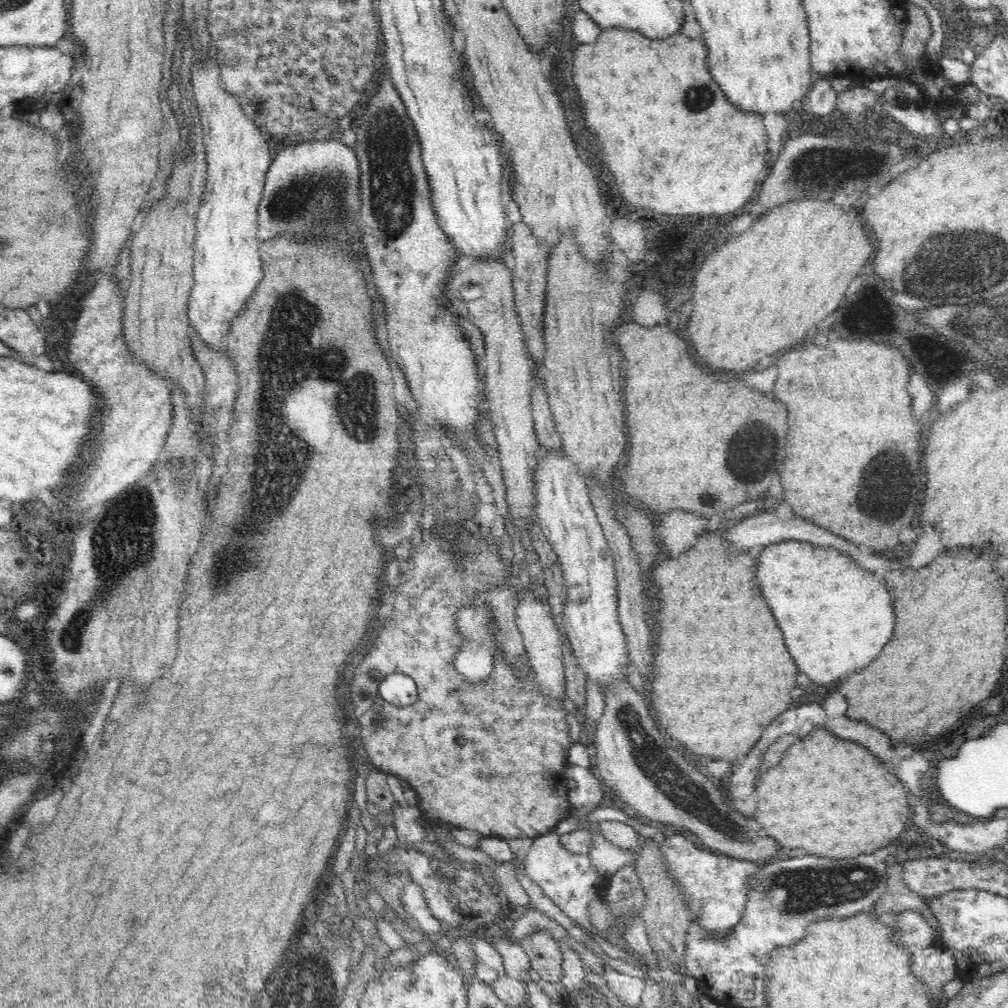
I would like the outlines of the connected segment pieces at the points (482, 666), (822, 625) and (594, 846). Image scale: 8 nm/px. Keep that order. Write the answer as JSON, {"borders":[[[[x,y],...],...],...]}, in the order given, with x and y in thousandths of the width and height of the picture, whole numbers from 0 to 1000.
{"borders":[[[[460,603],[454,607],[454,625],[462,633],[462,639],[456,643],[452,663],[466,677],[482,675],[490,663],[490,649],[496,645],[496,639],[490,635],[484,621],[482,603]]],[[[772,538],[758,544],[752,552],[750,575],[756,593],[764,601],[774,625],[778,627],[780,641],[792,661],[806,677],[821,679],[841,667],[851,667],[875,647],[877,639],[887,627],[887,601],[885,590],[877,583],[875,575],[849,562],[843,554],[827,544],[813,544],[802,538]]],[[[575,814],[574,817],[578,818],[573,818],[573,822],[576,821],[587,825],[587,837],[585,837],[582,847],[586,851],[589,862],[600,871],[602,883],[603,876],[611,865],[614,865],[618,860],[627,860],[629,858],[630,853],[633,851],[633,843],[631,841],[629,843],[619,843],[609,839],[609,837],[599,831],[593,816]]]]}

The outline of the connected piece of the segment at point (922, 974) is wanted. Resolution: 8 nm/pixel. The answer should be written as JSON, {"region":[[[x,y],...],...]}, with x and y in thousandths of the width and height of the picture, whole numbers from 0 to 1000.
{"region":[[[928,938],[904,941],[903,956],[906,965],[918,976],[924,996],[935,988],[936,980],[949,968],[949,960],[938,939]]]}

